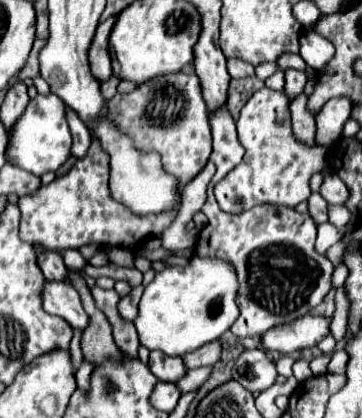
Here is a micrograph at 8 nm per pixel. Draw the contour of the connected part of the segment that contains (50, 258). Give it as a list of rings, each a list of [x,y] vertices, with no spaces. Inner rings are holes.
[[[43,250],[37,254],[37,264],[41,266],[41,272],[45,274],[47,280],[65,280],[67,276],[67,266],[63,262],[63,256],[53,250]]]

